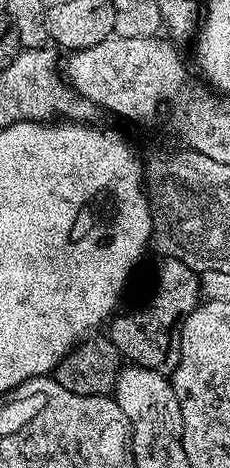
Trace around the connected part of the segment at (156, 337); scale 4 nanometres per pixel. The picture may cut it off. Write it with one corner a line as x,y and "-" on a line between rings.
164,257
161,262
156,269
156,290
153,291
152,298
133,313
121,312
111,322
112,330
107,330
106,335
125,362
171,375
178,367
180,358
178,330
184,318
189,317
196,310
196,306
201,304
202,290
200,274
186,267
186,263
173,257

